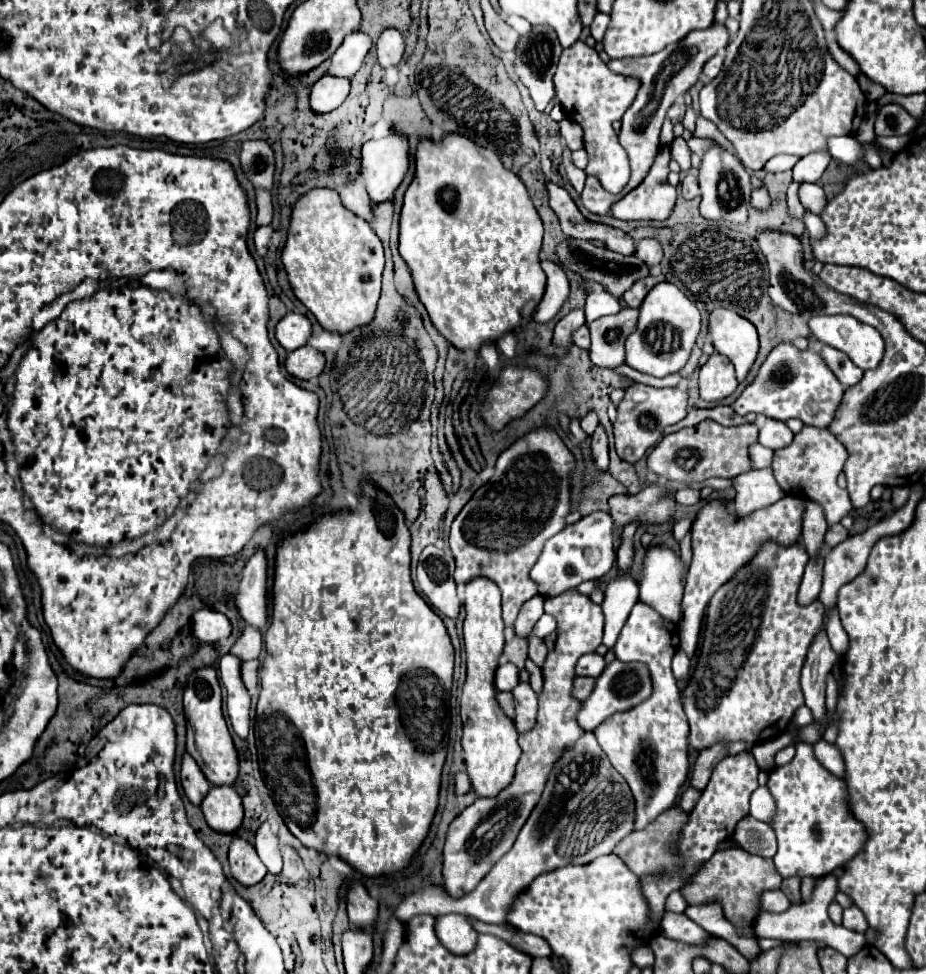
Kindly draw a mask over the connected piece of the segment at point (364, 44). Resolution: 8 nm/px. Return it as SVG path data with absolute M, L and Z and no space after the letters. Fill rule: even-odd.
M356 30L356 32L348 34L344 38L342 46L332 54L328 72L332 76L352 78L360 70L360 66L364 64L364 58L370 48L372 48L372 38L366 32Z

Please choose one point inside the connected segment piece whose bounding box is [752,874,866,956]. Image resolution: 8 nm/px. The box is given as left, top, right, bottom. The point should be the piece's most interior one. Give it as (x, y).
(809, 921)

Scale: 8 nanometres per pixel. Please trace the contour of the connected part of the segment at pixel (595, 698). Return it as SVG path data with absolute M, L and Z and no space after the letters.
M614 660L612 664L608 664L604 668L604 672L598 676L596 680L596 688L590 694L588 700L584 700L582 710L578 712L578 724L592 732L596 730L608 716L614 716L618 712L626 712L632 706L644 702L644 698L648 698L652 694L652 678L650 678L650 670L646 664L642 662L620 662Z

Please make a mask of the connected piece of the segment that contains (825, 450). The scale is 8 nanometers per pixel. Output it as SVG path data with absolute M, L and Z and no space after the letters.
M804 426L792 440L790 446L780 448L774 452L774 478L778 486L790 494L790 496L806 496L812 502L820 504L824 510L824 518L828 526L838 524L844 516L850 514L852 504L846 490L840 490L836 484L838 474L844 468L844 462L848 458L848 452L844 444L838 442L838 438L828 428L816 428L816 426Z

